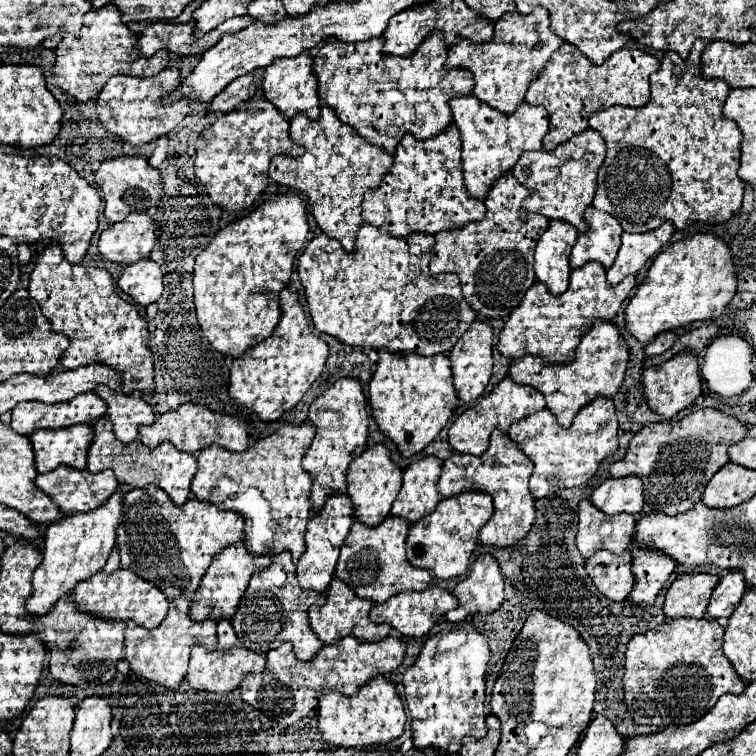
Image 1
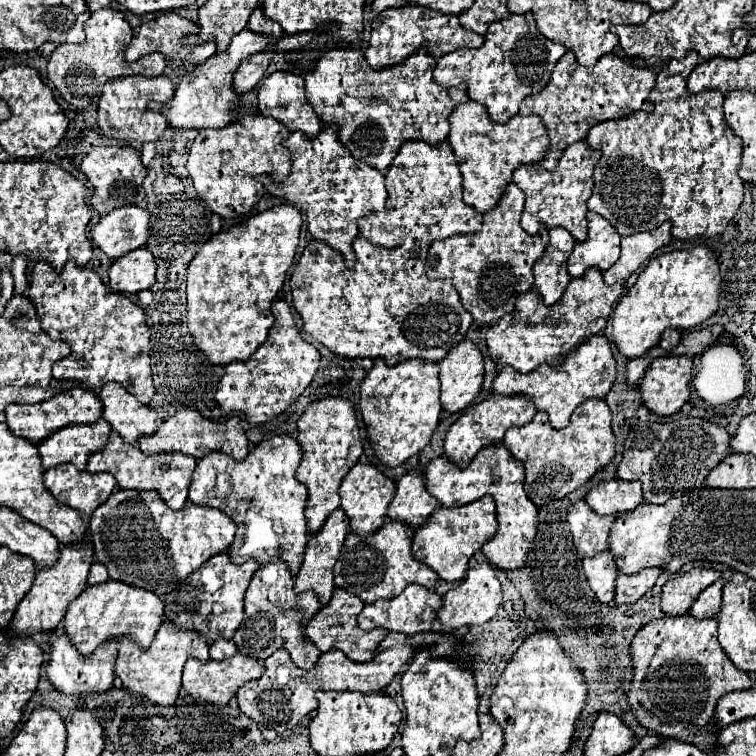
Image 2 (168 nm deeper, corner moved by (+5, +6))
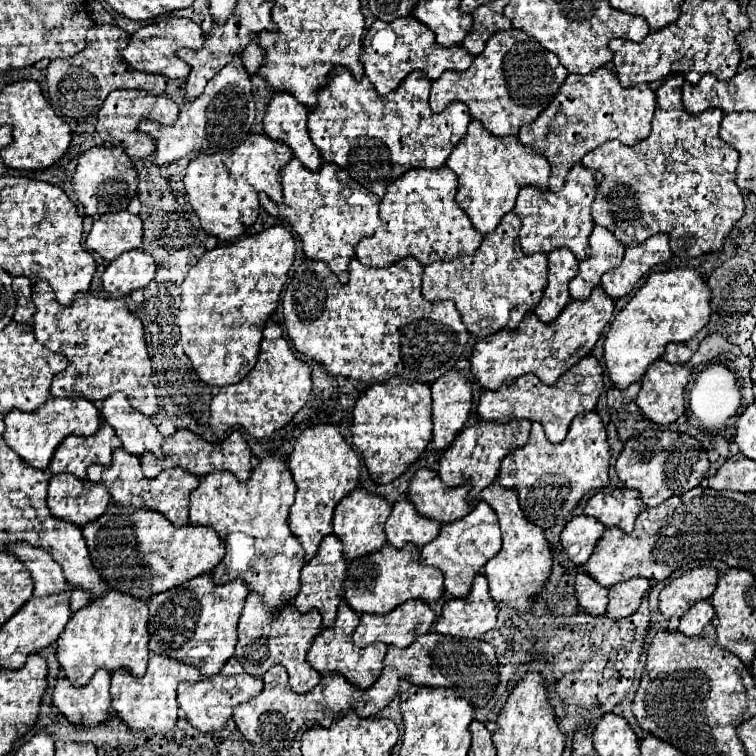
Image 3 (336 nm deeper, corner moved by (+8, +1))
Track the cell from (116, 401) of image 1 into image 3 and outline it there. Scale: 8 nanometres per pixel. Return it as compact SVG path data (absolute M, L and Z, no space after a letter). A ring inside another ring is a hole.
M116 393L104 399L102 417L114 427L116 435L122 439L124 451L140 457L142 453L154 453L158 459L164 459L162 441L164 437L156 429L150 417L138 413L124 395Z

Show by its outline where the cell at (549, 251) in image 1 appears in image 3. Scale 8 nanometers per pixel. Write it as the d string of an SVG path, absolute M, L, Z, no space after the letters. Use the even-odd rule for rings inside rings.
M556 249L548 255L548 287L534 315L542 323L554 323L562 309L570 303L568 283L578 275L578 261L568 249Z

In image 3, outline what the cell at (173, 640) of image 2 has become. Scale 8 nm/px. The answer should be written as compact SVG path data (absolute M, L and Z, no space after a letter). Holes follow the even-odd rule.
M150 657L148 671L144 677L136 679L124 669L112 673L112 687L110 687L112 709L134 733L142 733L148 729L152 729L154 733L168 733L178 721L178 705L176 705L178 683L182 681L196 683L200 679L202 675L196 671L196 667L172 663L172 659L164 659L164 657Z

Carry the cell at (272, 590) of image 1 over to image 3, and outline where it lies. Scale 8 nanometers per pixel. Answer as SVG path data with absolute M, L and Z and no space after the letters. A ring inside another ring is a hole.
M248 595L240 623L238 623L238 645L236 645L236 659L244 667L248 675L262 677L272 665L284 665L290 675L290 689L294 693L308 693L320 683L320 673L312 671L310 663L306 661L306 653L312 647L314 637L322 631L322 619L318 611L298 613L292 605L284 607L278 617L264 611L260 595Z

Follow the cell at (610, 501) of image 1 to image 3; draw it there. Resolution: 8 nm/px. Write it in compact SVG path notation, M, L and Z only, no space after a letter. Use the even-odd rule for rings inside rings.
M614 489L610 493L598 491L588 499L584 513L598 519L604 527L618 527L624 533L632 533L636 517L642 513L644 503L638 491Z

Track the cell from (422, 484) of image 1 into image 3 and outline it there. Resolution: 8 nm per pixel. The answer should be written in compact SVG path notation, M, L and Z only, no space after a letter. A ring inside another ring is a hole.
M398 501L392 507L392 515L386 521L386 539L392 547L402 549L406 543L414 543L416 547L424 547L438 537L440 523L432 519L424 519L416 515L412 503Z

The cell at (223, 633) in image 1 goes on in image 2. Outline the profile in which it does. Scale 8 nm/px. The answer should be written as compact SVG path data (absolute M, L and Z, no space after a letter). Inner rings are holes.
M217 636L215 642L209 646L209 654L211 654L213 660L231 658L235 652L237 652L235 642L233 642L233 640L227 640L227 638L223 638L223 636Z

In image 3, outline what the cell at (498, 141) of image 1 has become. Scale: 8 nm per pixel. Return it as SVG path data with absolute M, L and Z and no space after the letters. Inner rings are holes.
M472 121L464 141L454 147L452 155L446 163L458 175L458 193L456 201L460 209L470 217L472 225L482 233L492 233L500 219L514 209L518 191L526 185L532 185L540 191L548 189L550 163L536 151L528 151L528 147L520 145L516 137L494 137L488 133L482 123Z

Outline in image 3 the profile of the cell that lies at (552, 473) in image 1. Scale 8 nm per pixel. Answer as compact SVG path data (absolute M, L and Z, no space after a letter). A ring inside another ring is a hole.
M590 411L574 417L570 431L560 445L546 439L540 423L532 423L528 443L504 459L498 483L504 489L516 489L524 517L540 529L548 529L570 517L572 509L588 491L608 487L608 461L610 451L604 423L596 411Z

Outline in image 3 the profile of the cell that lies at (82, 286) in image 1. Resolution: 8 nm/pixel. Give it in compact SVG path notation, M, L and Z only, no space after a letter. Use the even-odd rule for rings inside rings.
M38 281L34 283L32 301L36 303L36 315L34 315L34 335L36 339L46 345L54 353L62 353L68 359L68 367L52 379L52 397L84 397L90 401L102 401L108 395L122 391L130 405L138 409L140 413L152 417L158 413L158 397L156 387L152 385L152 361L146 351L144 341L144 327L136 313L132 313L124 301L120 299L100 299L92 297L90 293L76 295L72 307L64 307L56 301L54 293L48 289L48 283Z

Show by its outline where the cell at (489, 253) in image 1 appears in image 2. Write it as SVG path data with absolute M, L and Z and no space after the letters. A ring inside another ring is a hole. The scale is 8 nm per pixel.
M511 182L503 192L503 198L499 198L497 202L499 206L483 214L483 230L435 240L429 248L429 256L425 262L427 276L431 280L451 278L461 296L461 304L481 324L493 324L503 314L513 312L517 294L523 294L533 286L533 262L541 258L549 242L547 232L543 238L539 234L531 236L521 228L519 218L523 212L523 202L523 190L519 190L519 186Z

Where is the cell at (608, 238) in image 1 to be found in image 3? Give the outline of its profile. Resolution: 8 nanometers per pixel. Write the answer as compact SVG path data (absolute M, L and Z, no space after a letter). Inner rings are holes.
M594 227L590 235L590 249L592 255L584 263L580 263L578 275L570 281L570 297L572 299L588 299L592 293L592 287L600 285L600 279L606 271L618 267L624 257L624 245L604 227Z

